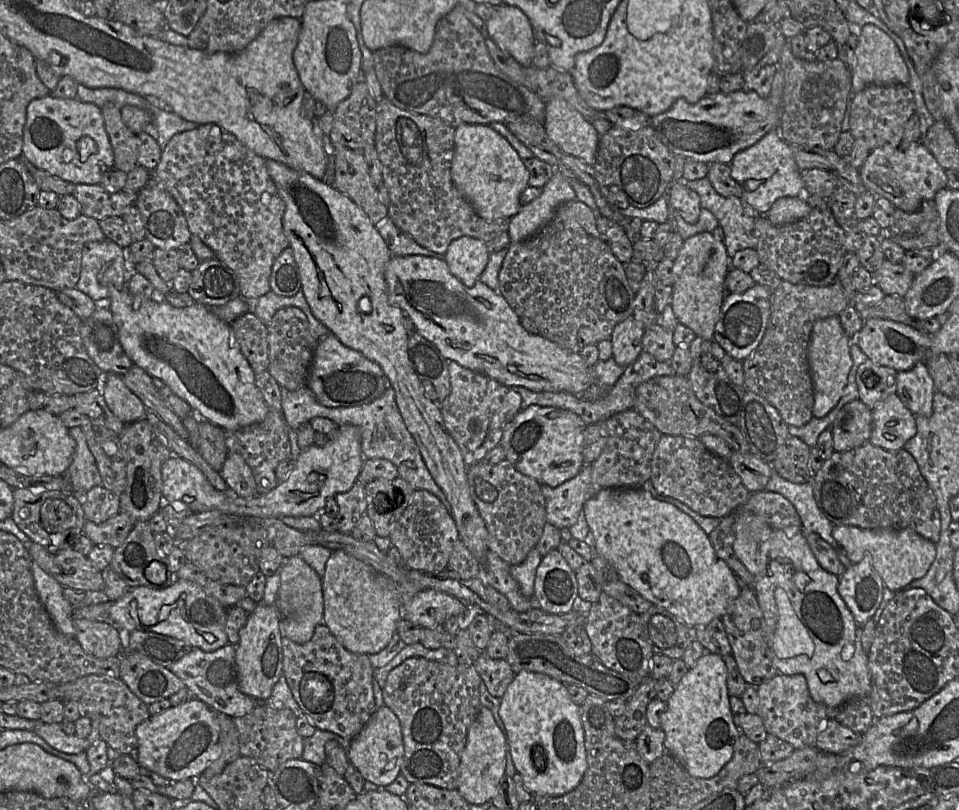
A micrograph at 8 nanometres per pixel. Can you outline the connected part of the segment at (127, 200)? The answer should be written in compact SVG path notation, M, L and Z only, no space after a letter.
M74 185L72 195L78 200L81 214L101 221L108 217L121 217L125 208L134 205L138 194L120 191L109 193L100 185Z

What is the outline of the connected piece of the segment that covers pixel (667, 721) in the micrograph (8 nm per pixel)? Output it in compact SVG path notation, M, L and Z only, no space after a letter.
M703 654L675 686L661 715L664 747L696 778L712 778L732 759L737 738L743 734L733 719L727 688L727 668L719 654Z

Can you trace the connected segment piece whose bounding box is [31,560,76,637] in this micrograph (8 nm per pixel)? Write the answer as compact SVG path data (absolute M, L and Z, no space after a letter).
M34 560L31 570L39 599L55 628L66 636L75 637L73 607L63 596L64 587L46 573Z

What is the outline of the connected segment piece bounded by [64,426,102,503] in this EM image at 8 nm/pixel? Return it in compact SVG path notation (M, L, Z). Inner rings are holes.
M79 426L72 427L69 434L75 440L76 447L64 476L69 480L74 496L81 503L81 498L87 491L95 486L101 486L102 479L82 429Z

